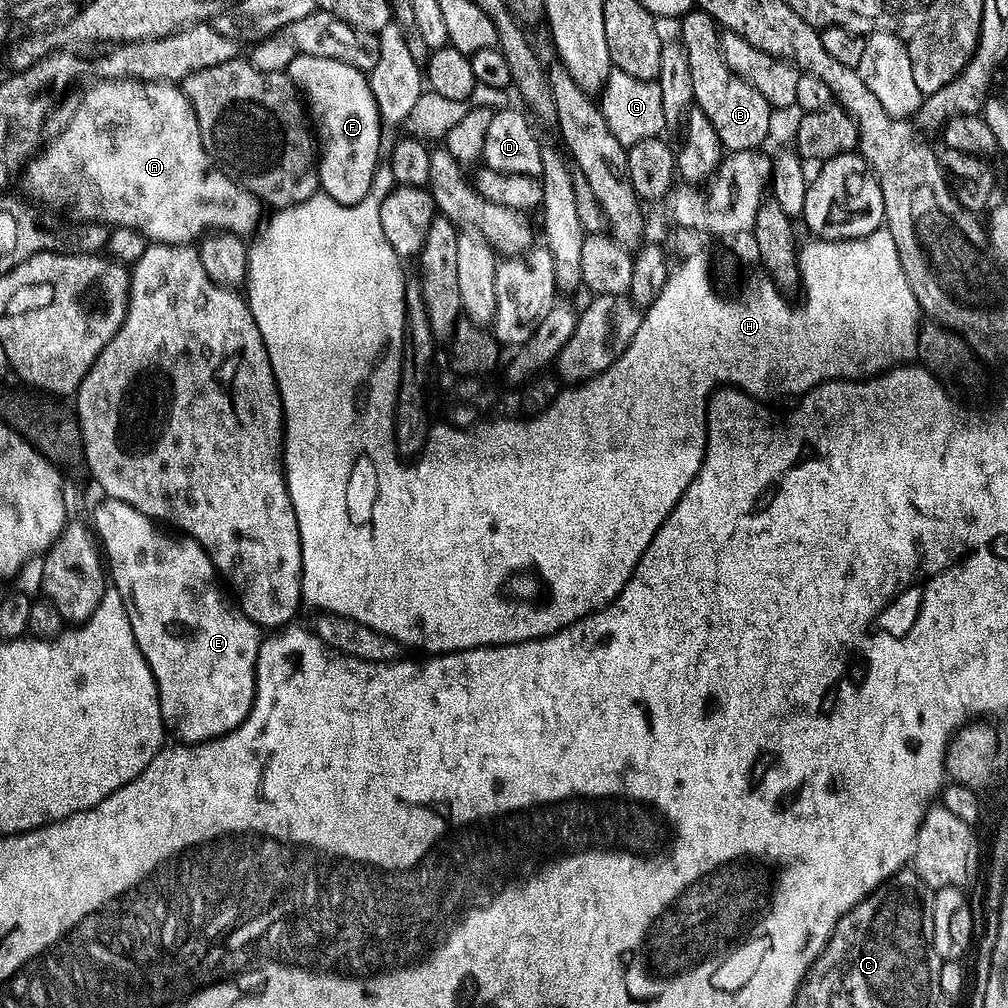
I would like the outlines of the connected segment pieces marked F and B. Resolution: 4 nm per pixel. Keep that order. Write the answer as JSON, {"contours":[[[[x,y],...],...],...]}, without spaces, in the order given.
{"contours":[[[[296,54],[289,62],[286,75],[302,93],[318,137],[318,171],[322,192],[339,204],[357,204],[366,198],[372,185],[372,176],[376,173],[380,156],[380,130],[382,123],[375,96],[369,84],[369,77],[360,69],[343,64],[330,58]]],[[[689,10],[679,17],[680,36],[678,42],[684,47],[693,82],[693,101],[695,107],[710,118],[714,134],[718,134],[721,145],[729,153],[759,149],[760,143],[767,141],[773,107],[768,104],[752,85],[739,77],[723,60],[720,49],[720,32],[710,14],[699,10]]]]}

